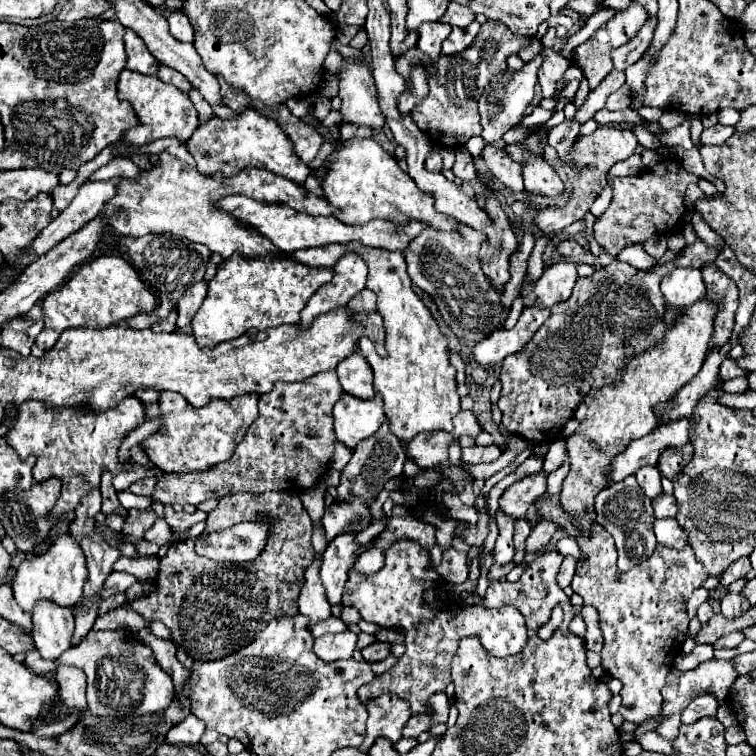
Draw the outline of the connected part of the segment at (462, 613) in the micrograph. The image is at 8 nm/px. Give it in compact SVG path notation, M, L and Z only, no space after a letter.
M400 539L392 549L388 547L388 551L384 551L384 567L380 571L372 575L358 573L354 567L348 571L342 605L356 607L362 619L368 623L402 631L406 647L404 655L390 671L374 677L372 683L360 687L356 695L364 705L368 699L374 699L374 691L376 695L392 691L408 701L412 715L428 713L428 699L434 693L444 691L452 681L450 661L464 637L478 637L480 645L496 657L516 655L526 645L526 623L516 607L486 609L480 605L466 605L456 597L440 597L446 591L444 581L432 567L434 563L428 549L412 543L412 539Z

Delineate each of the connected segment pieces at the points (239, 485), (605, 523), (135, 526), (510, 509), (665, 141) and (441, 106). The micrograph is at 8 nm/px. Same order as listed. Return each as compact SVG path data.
M336 371L316 373L300 383L274 383L268 395L260 395L260 415L236 445L232 459L202 473L164 473L156 483L152 499L170 505L198 505L206 499L220 499L240 491L264 493L302 489L304 485L306 489L314 487L330 467L328 461L334 453L332 407L340 395L342 387Z
M630 475L628 479L614 483L600 491L596 495L594 503L596 511L596 521L614 537L616 541L616 551L618 551L618 569L628 571L636 565L640 565L644 559L648 559L656 547L656 537L652 531L654 523L654 509L652 501L644 495L644 491L638 487L636 477Z
M152 507L130 509L128 517L126 517L126 523L124 523L126 539L130 539L130 541L134 541L134 545L138 545L143 540L146 529L154 523L154 517L156 517L156 513L152 511Z
M534 473L532 477L524 477L522 481L516 481L500 495L500 509L514 519L522 519L528 511L528 507L546 491L546 473Z
M684 121L680 127L676 127L676 129L670 129L670 131L666 131L666 133L662 133L662 135L654 135L656 139L660 139L660 143L665 146L680 146L684 149L691 149L696 147L694 143L692 143L692 139L690 139L690 125L688 125L688 121Z
M486 21L474 39L472 47L468 51L462 51L460 55L450 57L438 57L434 65L430 65L428 55L424 55L418 49L410 49L406 55L396 59L396 71L402 77L410 77L410 69L418 65L418 61L426 67L428 73L428 85L430 93L422 105L416 107L414 121L416 125L426 131L430 137L438 137L446 147L458 147L464 145L470 137L480 135L480 115L476 111L476 99L480 99L484 87L490 83L492 75L506 69L506 59L516 53L520 47L526 47L530 43L528 37L514 35L504 27L504 23Z

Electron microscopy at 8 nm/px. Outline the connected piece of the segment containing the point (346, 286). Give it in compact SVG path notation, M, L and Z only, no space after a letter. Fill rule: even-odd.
M354 251L344 253L336 261L332 281L320 287L312 295L310 303L302 309L300 327L306 329L312 323L312 319L316 319L318 315L348 305L348 301L366 287L366 275L368 275L368 267L364 259Z

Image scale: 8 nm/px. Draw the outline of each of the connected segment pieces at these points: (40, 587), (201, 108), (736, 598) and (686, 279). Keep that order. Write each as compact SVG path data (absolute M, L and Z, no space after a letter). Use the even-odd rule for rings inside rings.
M62 533L42 555L32 555L18 565L16 575L12 579L14 599L26 613L30 613L32 607L42 599L50 599L62 607L74 607L74 603L82 597L86 575L88 569L78 541L70 533Z
M196 88L188 93L190 100L194 104L198 112L199 123L205 123L213 115L211 105L203 98Z
M726 593L720 601L720 607L722 607L722 615L728 617L728 619L736 619L740 617L744 611L748 611L750 603L748 599L744 599L744 595L740 593Z
M674 267L660 281L660 289L662 289L666 303L674 305L676 309L688 307L706 295L700 269L692 269L692 267L684 267L684 269Z

